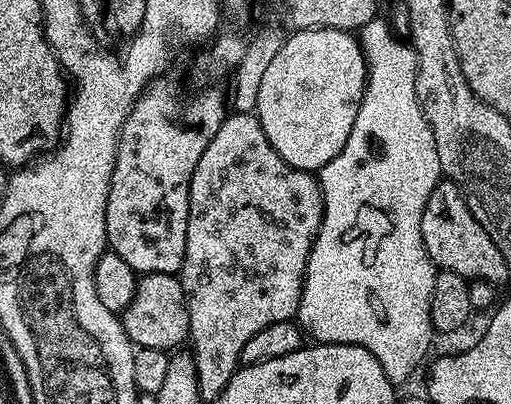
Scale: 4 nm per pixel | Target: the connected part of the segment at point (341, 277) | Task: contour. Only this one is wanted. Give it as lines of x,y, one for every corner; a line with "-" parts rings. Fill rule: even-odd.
382,17
360,27
357,38
367,62
367,84
345,149
317,172
323,194
323,220
307,258
297,322
315,343
355,343
369,349
381,369
385,369
385,377
402,385
422,365
431,347
430,301
437,268
421,237
421,217
429,193
433,193
444,173
433,129
429,129
429,121
425,121
425,113
417,101
417,61
410,42
402,43
391,35
391,27

